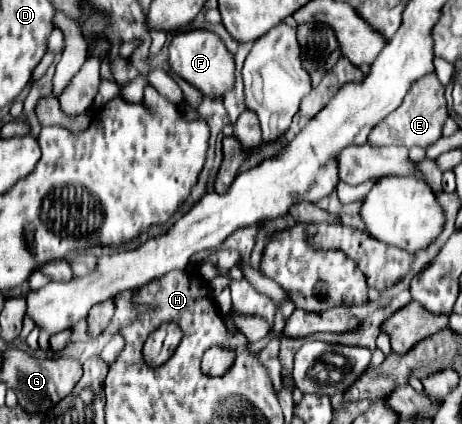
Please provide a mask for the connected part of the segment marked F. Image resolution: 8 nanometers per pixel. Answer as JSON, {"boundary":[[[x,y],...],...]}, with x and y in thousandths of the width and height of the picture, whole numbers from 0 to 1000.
{"boundary":[[[409,71],[379,80],[366,99],[366,156],[379,175],[431,208],[444,226],[483,226],[504,208],[504,132],[491,123],[478,90],[457,71]]]}

